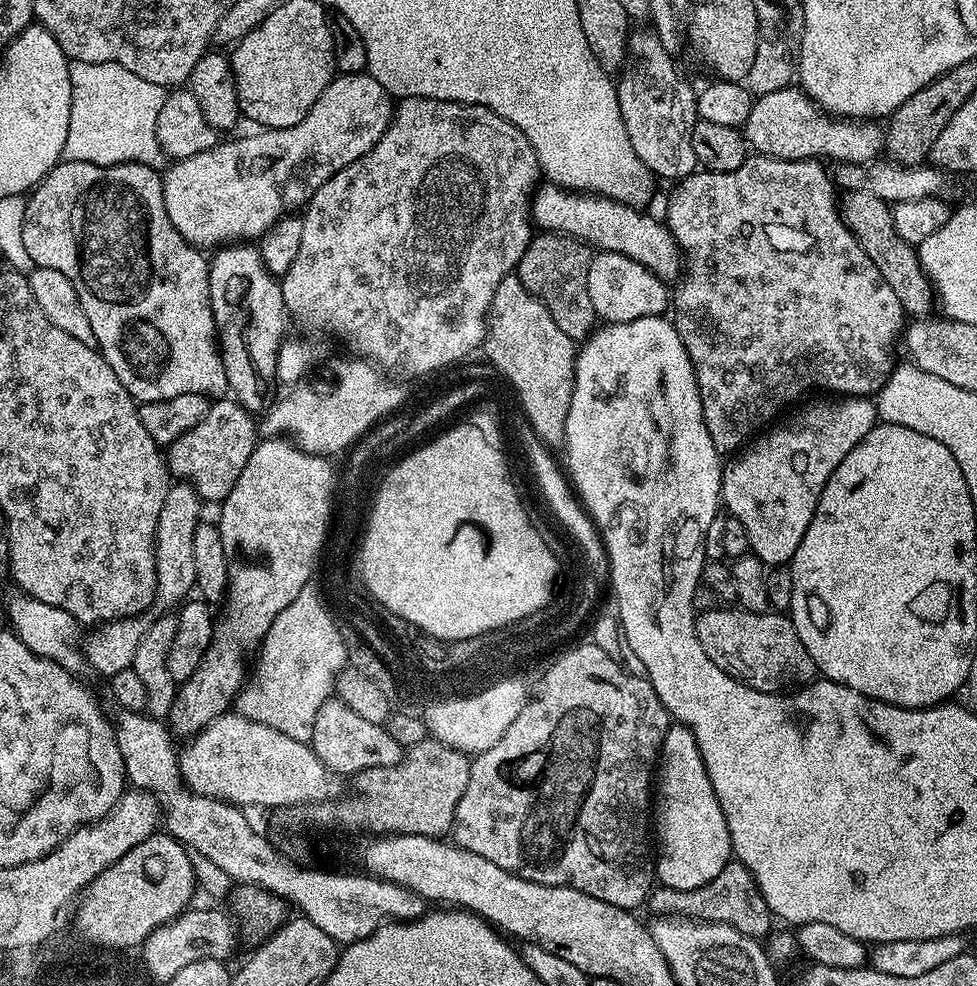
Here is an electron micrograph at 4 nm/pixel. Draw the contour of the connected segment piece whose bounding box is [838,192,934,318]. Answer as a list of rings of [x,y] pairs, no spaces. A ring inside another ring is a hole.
[[[844,192],[839,197],[838,207],[844,225],[856,235],[858,246],[866,252],[866,258],[878,266],[882,278],[898,294],[898,302],[902,302],[905,313],[912,318],[924,318],[934,308],[934,293],[932,284],[920,265],[920,257],[913,245],[905,242],[894,230],[892,225],[892,209],[889,201],[874,198],[874,194],[865,192]]]

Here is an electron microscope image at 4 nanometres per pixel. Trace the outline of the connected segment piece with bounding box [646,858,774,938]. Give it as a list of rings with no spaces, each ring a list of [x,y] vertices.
[[[731,859],[728,865],[706,886],[698,886],[698,890],[670,890],[663,886],[652,889],[652,895],[646,901],[653,913],[666,916],[686,916],[690,920],[705,920],[715,924],[728,924],[734,930],[753,938],[764,938],[773,931],[774,917],[770,906],[766,906],[766,898],[758,890],[756,880],[750,870],[738,859]]]

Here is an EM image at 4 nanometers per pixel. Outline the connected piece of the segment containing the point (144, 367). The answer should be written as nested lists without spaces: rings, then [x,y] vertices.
[[[64,160],[54,165],[47,176],[32,189],[27,202],[26,218],[22,222],[22,242],[30,254],[33,265],[62,270],[62,274],[66,274],[66,278],[74,282],[74,290],[78,290],[78,302],[82,302],[82,311],[90,322],[90,330],[94,330],[96,348],[106,358],[110,370],[118,374],[118,382],[126,386],[133,400],[145,404],[178,398],[178,394],[202,394],[209,398],[224,398],[229,395],[226,370],[220,357],[218,333],[210,302],[210,278],[208,277],[210,260],[196,245],[188,244],[186,238],[178,234],[174,222],[170,222],[170,214],[166,210],[164,201],[164,182],[157,169],[145,164],[115,164],[109,168],[100,168],[90,162]]]

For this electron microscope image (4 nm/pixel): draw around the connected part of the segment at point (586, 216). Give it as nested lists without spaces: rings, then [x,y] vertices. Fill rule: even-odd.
[[[544,182],[532,194],[532,223],[540,232],[561,232],[588,245],[593,250],[624,254],[634,258],[660,280],[672,282],[681,275],[680,247],[668,230],[667,223],[643,216],[639,207],[623,204],[608,196],[573,192],[557,184]],[[676,276],[676,277],[675,277]],[[673,279],[673,280],[672,280]]]

